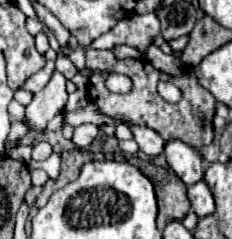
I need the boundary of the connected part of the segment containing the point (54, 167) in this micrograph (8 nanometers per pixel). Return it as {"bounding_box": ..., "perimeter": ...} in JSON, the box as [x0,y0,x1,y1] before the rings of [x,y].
{"bounding_box":[28,152,61,179],"perimeter":[[[53,152],[53,155],[51,155],[47,161],[36,162],[35,160],[31,160],[28,163],[28,168],[30,170],[36,168],[45,169],[45,171],[47,171],[47,175],[49,175],[51,179],[57,179],[57,175],[59,175],[61,169],[60,156],[55,155]]]}

